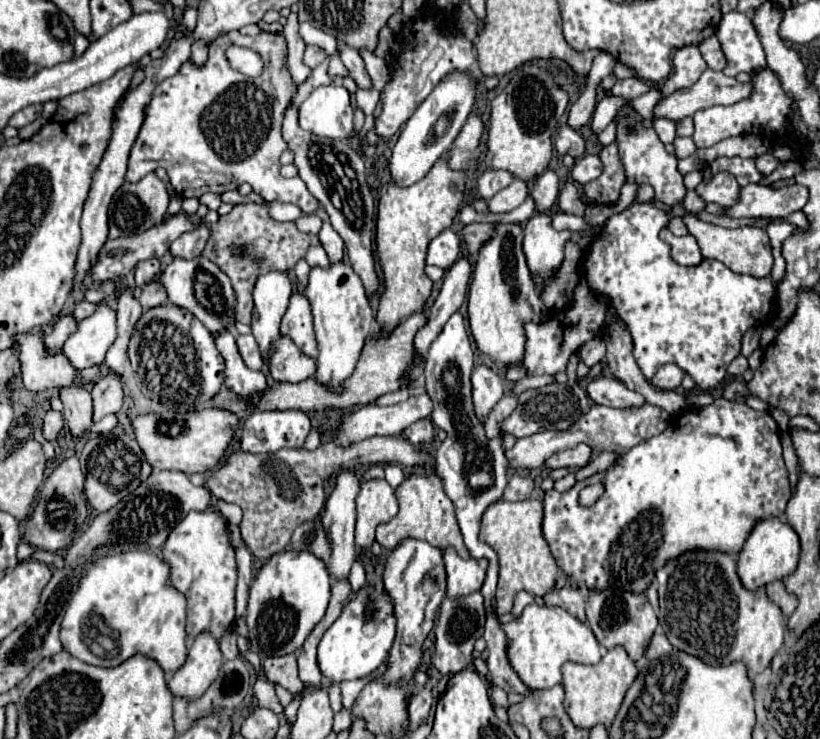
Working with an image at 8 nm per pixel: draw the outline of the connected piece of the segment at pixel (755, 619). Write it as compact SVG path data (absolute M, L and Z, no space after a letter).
M686 552L678 556L676 560L670 560L664 568L656 572L658 578L658 594L660 594L660 624L666 632L666 638L676 650L682 650L686 654L694 654L702 662L710 666L728 666L730 662L742 662L754 678L756 674L764 672L774 654L780 650L784 642L784 630L786 622L782 618L782 612L774 602L768 600L764 588L760 590L746 590L740 584L740 578L736 574L736 562L730 554L724 552Z

